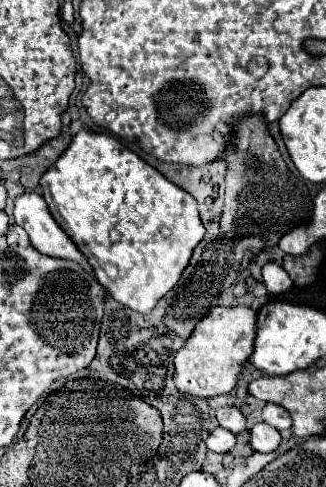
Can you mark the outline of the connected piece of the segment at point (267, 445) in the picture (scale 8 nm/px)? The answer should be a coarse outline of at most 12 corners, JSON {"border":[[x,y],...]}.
{"border":[[266,422],[250,430],[250,446],[256,452],[274,452],[280,432]]}

